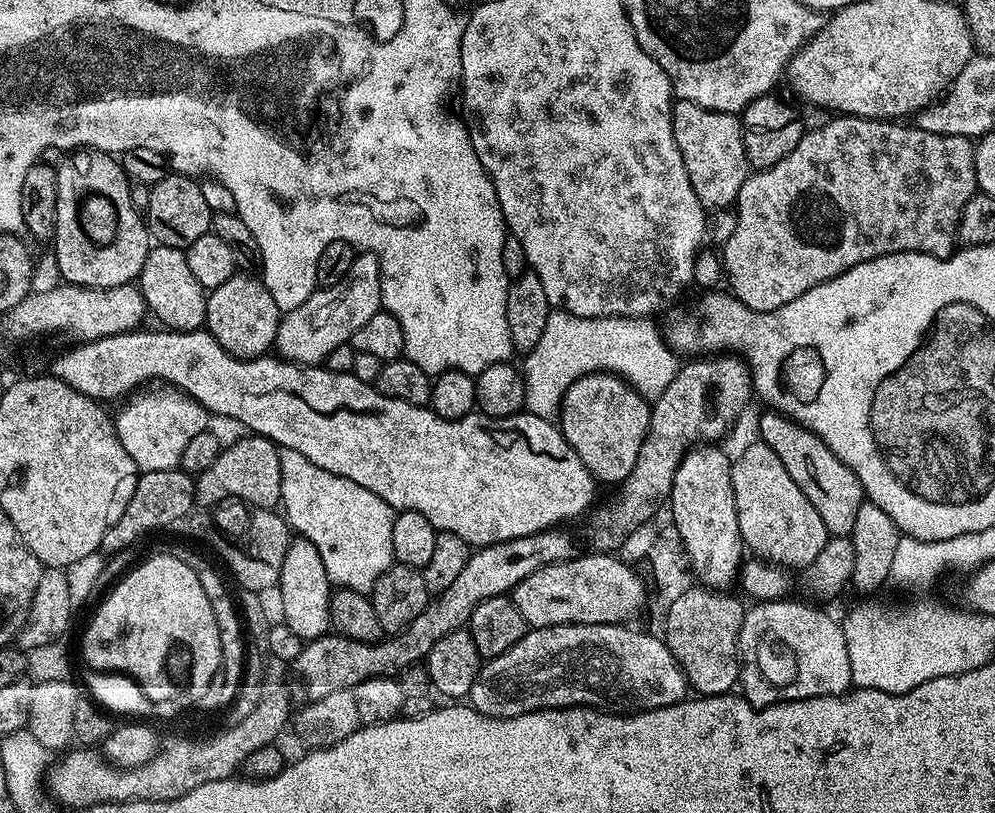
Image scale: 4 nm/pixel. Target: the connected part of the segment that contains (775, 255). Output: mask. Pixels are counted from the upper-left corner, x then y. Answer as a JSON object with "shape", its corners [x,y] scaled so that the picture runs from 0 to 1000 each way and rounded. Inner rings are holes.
{"shape":[[[841,141],[834,150],[830,150],[830,155],[826,155],[826,160],[809,162],[808,169],[802,175],[802,180],[798,180],[798,185],[794,185],[794,189],[790,189],[790,194],[786,194],[786,199],[773,207],[757,210],[746,229],[738,252],[740,262],[738,288],[734,288],[732,296],[726,301],[727,338],[730,341],[730,349],[733,349],[731,353],[734,355],[735,363],[758,384],[773,384],[806,362],[810,362],[810,357],[818,357],[818,352],[836,344],[850,332],[871,320],[876,320],[879,315],[889,315],[899,310],[930,310],[949,320],[957,314],[963,300],[961,284],[963,273],[967,268],[967,258],[971,253],[971,248],[975,248],[975,244],[982,240],[983,236],[981,183],[978,173],[966,167],[935,165],[920,155],[912,157],[909,153],[912,151],[867,148],[865,143]]]}

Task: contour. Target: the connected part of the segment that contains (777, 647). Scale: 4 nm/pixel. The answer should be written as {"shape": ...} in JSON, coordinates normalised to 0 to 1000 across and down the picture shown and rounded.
{"shape":[[[797,736],[757,742],[744,771],[744,834],[746,855],[759,871],[791,861],[845,856],[857,845],[854,804],[847,771],[824,748],[803,743]]]}

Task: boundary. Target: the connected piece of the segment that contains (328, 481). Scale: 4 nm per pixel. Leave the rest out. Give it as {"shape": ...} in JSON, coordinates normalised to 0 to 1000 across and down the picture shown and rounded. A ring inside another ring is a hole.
{"shape":[[[281,551],[283,568],[283,633],[298,661],[312,665],[324,681],[331,715],[338,723],[351,723],[367,731],[373,729],[380,711],[396,692],[396,626],[380,608],[372,608],[368,598],[352,593],[332,578],[324,578],[304,563],[299,554]]]}

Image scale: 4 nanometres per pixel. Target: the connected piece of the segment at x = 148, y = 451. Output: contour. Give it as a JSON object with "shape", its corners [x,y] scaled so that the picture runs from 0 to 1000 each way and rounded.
{"shape":[[[173,480],[143,487],[116,510],[116,531],[140,579],[158,581],[180,574],[183,555],[197,534],[210,528],[211,508],[184,483]]]}

